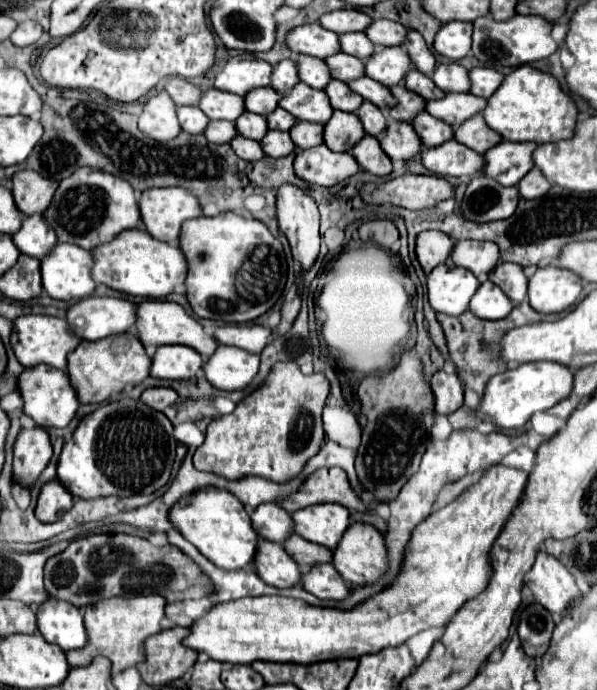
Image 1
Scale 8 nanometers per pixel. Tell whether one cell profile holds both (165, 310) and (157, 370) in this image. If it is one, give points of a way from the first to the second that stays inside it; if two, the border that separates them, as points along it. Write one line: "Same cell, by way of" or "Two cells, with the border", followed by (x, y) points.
Two cells, with the border (152, 358), (159, 347), (179, 344), (192, 347), (205, 359)

